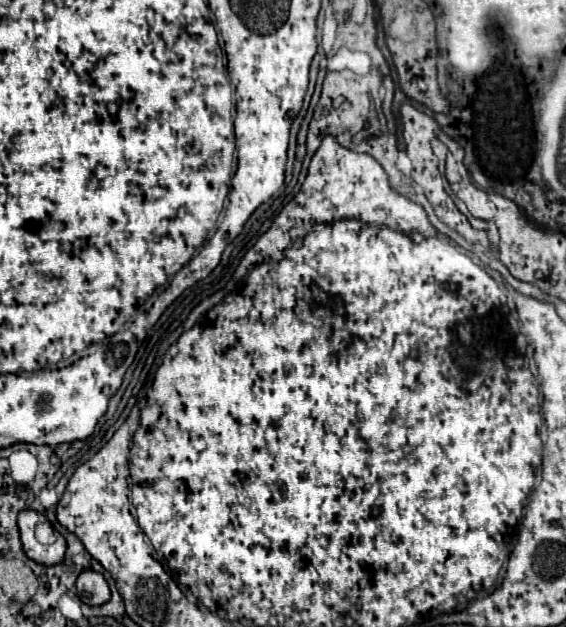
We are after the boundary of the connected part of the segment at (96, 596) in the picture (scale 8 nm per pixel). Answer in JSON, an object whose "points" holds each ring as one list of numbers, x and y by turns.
{"points":[[90,569,80,573,76,581,76,589,78,589,80,601,86,605,102,605,110,599,110,589,106,579,102,577,102,573,96,573]]}

